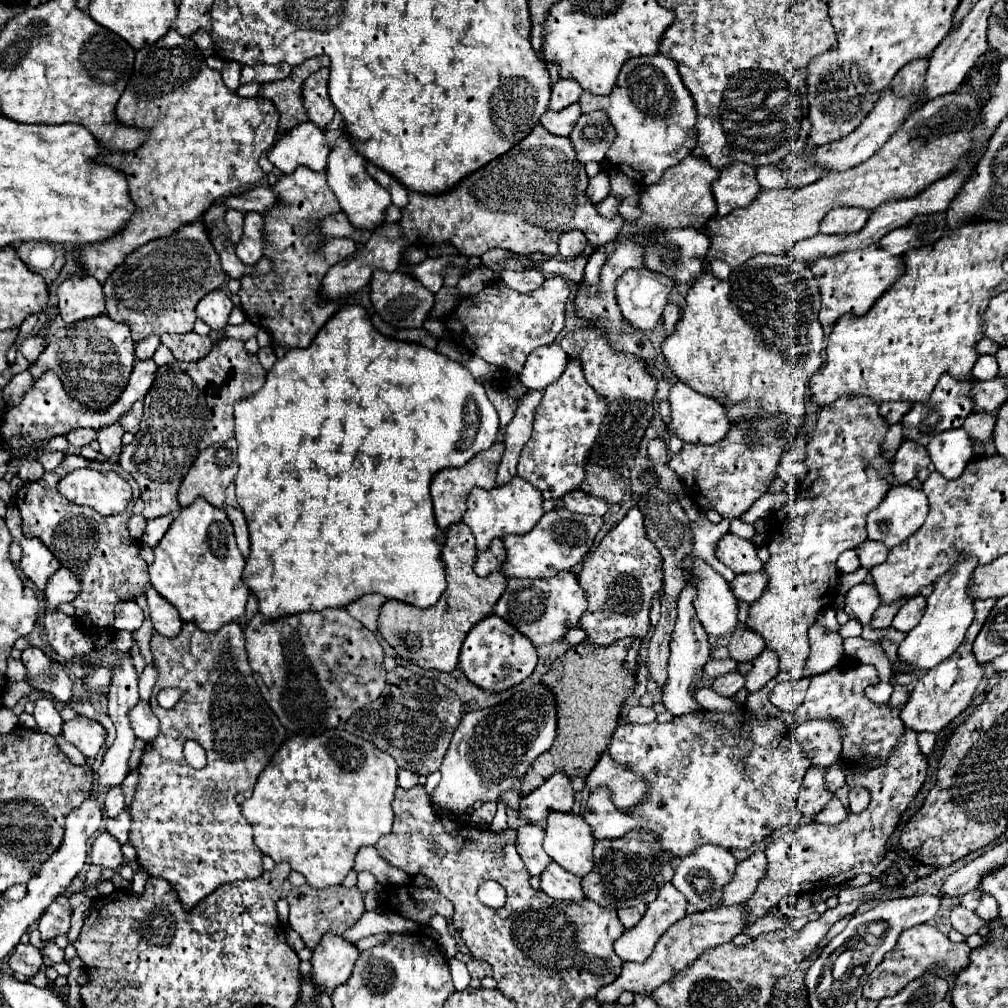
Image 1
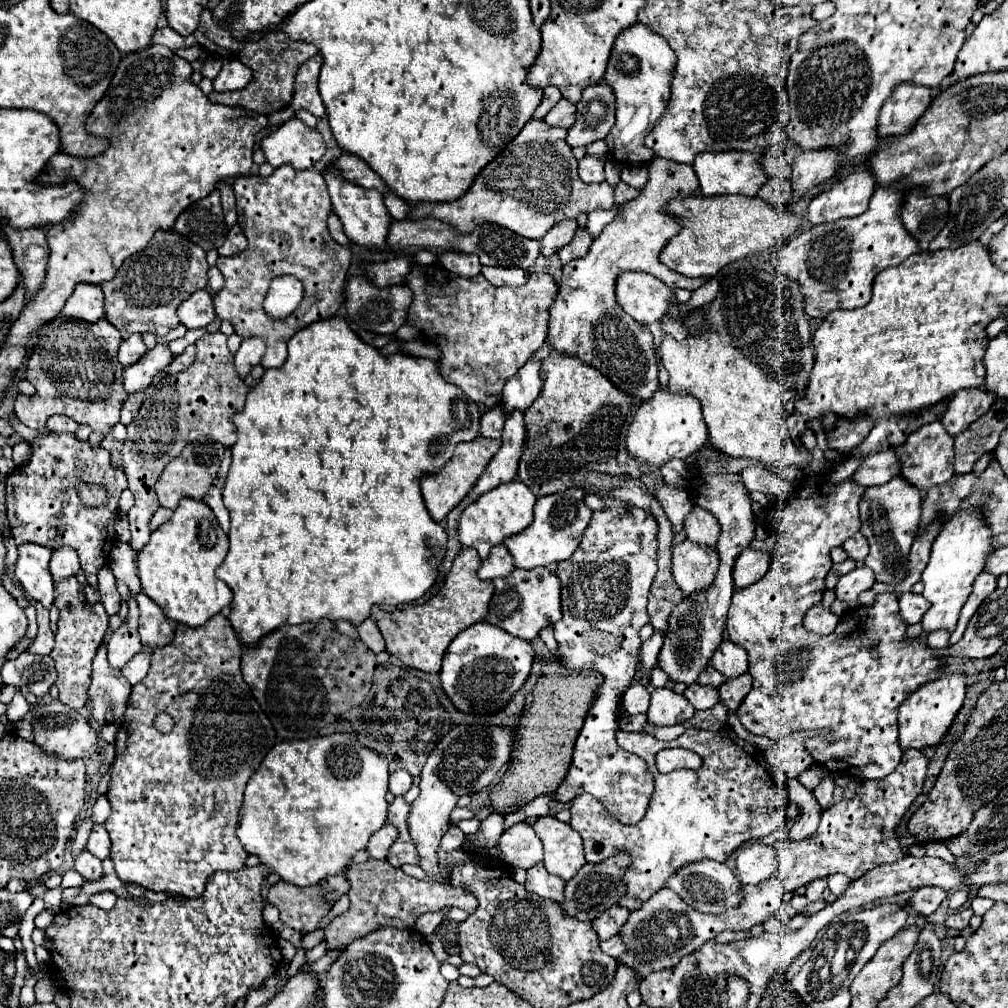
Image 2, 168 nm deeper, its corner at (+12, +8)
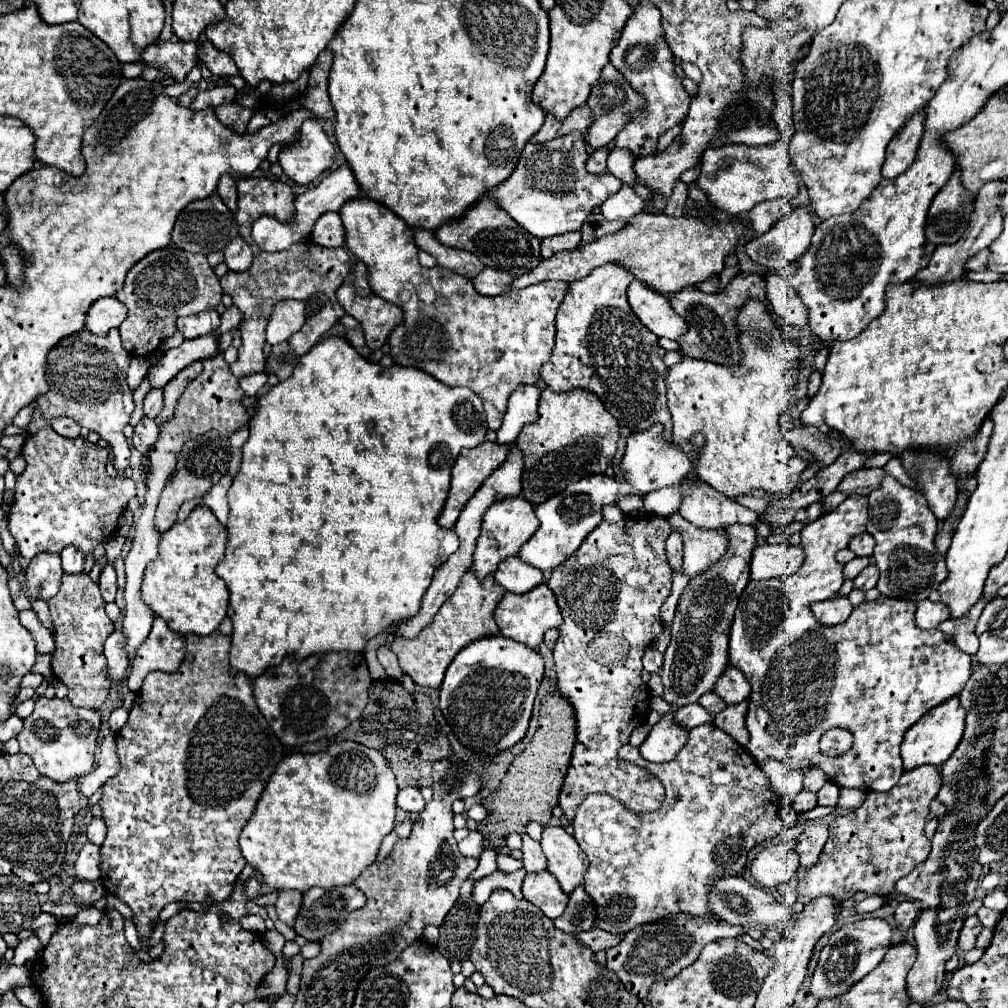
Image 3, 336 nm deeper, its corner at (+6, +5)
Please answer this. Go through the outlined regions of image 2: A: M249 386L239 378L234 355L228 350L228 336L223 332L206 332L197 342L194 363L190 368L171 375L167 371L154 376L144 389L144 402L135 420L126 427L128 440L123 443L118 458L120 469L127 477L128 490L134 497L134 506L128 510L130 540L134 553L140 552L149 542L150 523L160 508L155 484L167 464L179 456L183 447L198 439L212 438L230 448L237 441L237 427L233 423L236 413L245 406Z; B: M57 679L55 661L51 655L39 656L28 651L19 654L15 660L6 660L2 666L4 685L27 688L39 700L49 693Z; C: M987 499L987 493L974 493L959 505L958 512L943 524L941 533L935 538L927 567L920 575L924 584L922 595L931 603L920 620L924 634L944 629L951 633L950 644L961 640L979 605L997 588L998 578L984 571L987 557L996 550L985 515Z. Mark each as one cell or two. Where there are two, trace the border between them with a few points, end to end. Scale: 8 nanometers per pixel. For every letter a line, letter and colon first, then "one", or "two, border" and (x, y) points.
A: one
B: one
C: two, border (984, 571), (973, 581), (970, 593), (960, 609), (952, 633)

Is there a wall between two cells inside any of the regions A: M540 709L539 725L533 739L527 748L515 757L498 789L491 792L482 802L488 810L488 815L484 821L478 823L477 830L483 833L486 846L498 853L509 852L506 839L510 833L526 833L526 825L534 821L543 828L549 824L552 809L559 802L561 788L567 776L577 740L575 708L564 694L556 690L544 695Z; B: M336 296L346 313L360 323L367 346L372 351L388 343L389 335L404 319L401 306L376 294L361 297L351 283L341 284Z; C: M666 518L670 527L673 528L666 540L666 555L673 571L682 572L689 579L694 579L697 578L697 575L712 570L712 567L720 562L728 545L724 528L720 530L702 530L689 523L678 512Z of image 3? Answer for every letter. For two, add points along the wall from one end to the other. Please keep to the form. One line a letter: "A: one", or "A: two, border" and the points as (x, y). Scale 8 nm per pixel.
A: one
B: one
C: two, border (673, 529), (679, 532), (682, 539), (682, 571)

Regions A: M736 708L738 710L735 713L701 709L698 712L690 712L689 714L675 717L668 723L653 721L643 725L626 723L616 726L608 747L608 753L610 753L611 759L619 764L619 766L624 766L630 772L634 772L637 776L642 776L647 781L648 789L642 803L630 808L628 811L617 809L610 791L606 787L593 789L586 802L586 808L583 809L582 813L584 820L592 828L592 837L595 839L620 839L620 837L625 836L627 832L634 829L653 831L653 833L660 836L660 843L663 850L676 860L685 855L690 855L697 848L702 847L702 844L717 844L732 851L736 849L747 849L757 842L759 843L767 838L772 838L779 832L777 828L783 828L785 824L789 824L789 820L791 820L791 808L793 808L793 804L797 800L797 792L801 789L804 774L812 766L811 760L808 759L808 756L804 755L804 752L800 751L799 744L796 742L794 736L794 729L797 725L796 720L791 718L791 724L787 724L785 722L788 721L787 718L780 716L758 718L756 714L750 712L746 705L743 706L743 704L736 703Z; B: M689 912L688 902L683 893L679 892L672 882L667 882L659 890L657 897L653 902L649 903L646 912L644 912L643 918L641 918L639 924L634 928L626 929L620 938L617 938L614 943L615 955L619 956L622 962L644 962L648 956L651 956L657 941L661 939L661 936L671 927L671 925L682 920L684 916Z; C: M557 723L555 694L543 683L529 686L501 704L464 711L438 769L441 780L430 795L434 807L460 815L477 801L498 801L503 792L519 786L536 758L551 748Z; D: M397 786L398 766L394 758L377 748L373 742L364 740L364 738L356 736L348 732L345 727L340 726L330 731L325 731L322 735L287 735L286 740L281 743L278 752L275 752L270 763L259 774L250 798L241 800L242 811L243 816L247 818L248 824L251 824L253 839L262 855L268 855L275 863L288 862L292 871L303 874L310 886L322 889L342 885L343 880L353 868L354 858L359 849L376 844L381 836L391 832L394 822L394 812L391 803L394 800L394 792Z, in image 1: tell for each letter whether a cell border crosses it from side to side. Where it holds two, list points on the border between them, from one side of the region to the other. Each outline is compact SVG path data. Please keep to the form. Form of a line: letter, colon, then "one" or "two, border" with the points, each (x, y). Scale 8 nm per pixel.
A: one
B: one
C: one
D: one

